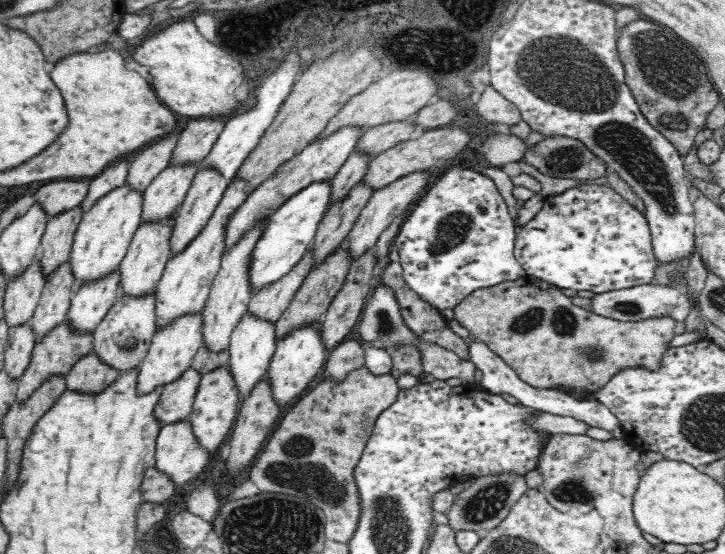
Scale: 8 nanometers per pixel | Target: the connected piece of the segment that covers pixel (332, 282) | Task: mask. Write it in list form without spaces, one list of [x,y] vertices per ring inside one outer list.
[[[345,241],[336,250],[332,251],[332,254],[328,254],[328,258],[324,258],[318,266],[314,265],[298,289],[294,300],[288,305],[284,314],[275,322],[277,338],[282,338],[284,334],[288,334],[294,328],[300,328],[304,324],[321,321],[332,299],[342,288],[353,262],[354,258],[349,251],[349,244]]]

